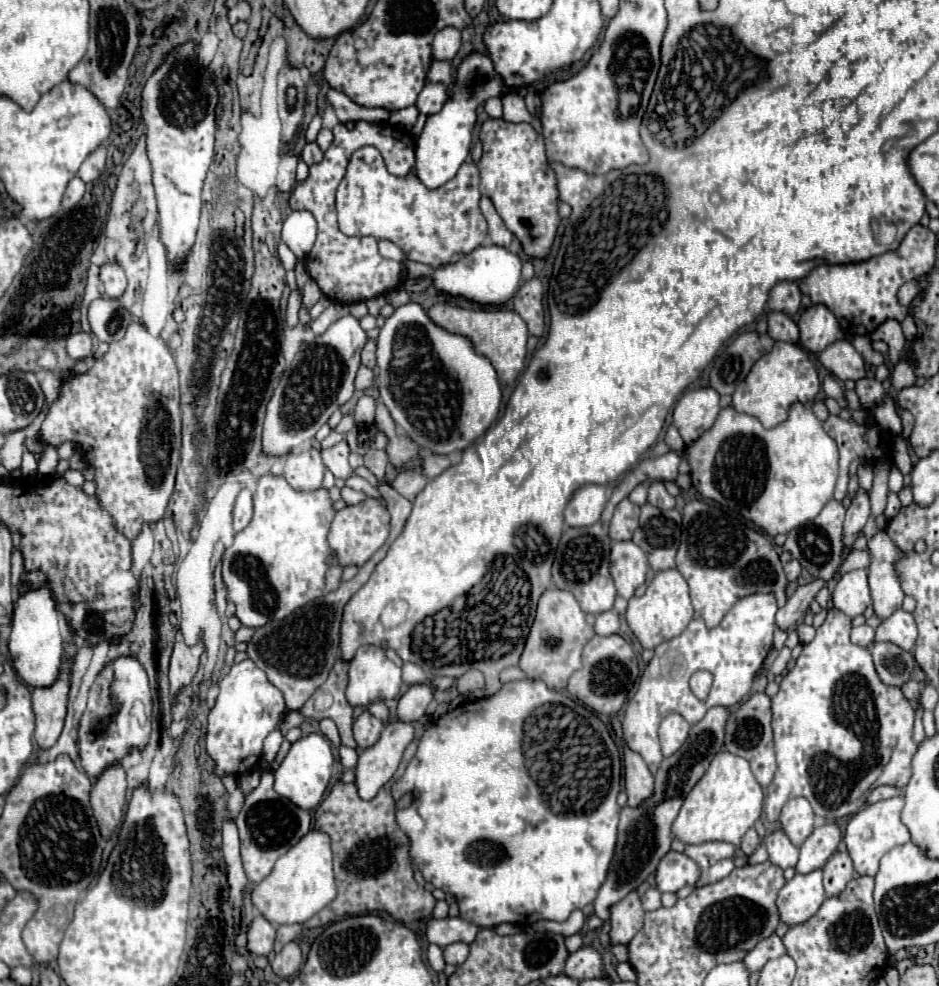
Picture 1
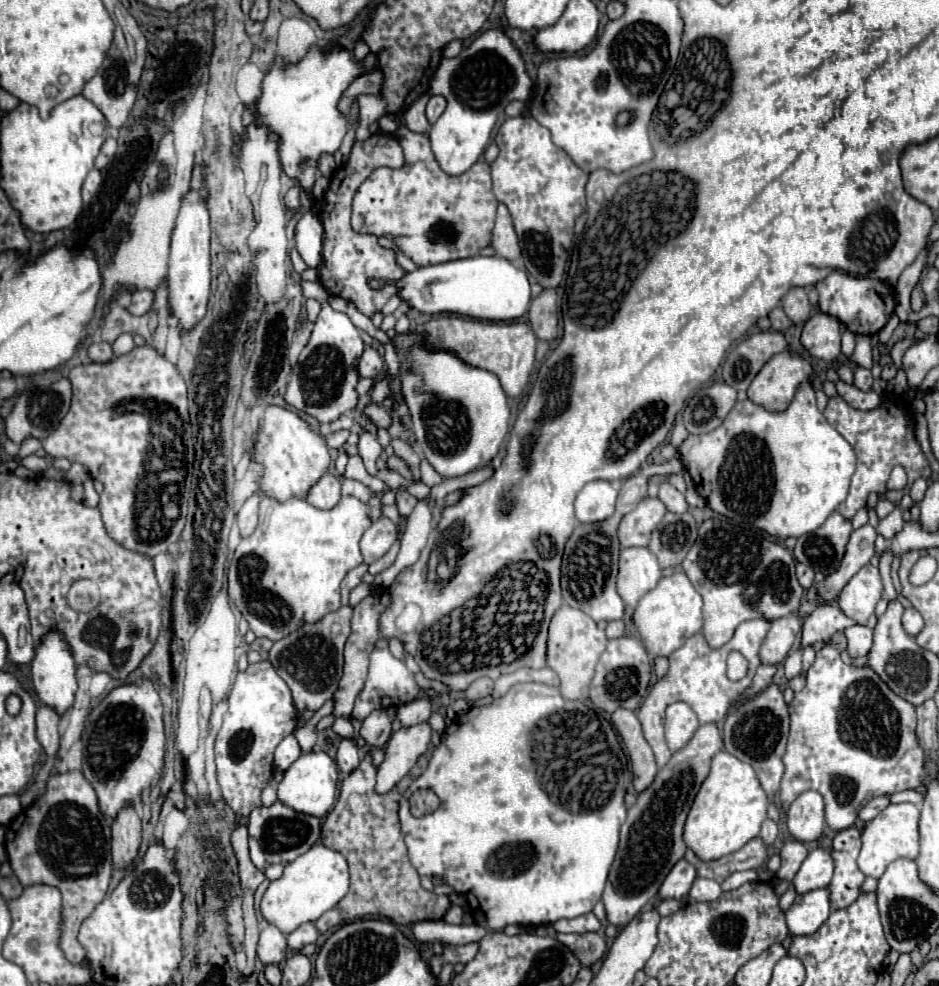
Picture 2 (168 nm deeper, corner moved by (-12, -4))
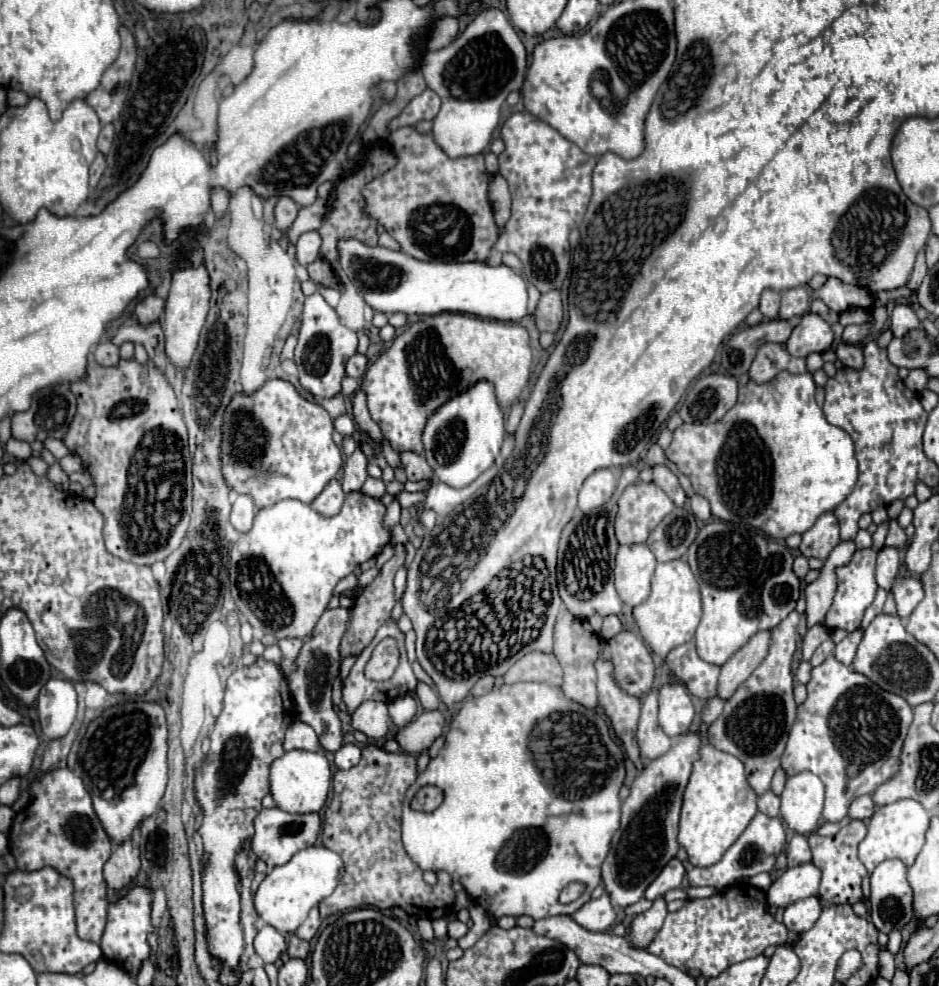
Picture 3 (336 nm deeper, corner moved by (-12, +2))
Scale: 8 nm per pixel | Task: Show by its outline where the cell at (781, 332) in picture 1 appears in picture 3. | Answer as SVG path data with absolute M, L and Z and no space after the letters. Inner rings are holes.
M765 290L765 292L763 292L759 310L763 312L763 316L765 316L767 320L779 318L779 300L781 300L781 294L779 294L779 292L775 292L775 290Z

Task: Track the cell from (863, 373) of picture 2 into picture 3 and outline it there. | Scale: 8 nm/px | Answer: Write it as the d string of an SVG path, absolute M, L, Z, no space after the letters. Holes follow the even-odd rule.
M839 344L837 346L837 358L851 370L861 370L865 366L863 352L851 344Z

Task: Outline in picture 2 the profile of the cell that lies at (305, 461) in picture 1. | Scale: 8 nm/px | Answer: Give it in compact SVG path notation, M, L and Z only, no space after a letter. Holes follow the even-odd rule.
M325 474L307 494L307 502L319 510L329 510L341 500L341 482L333 474Z

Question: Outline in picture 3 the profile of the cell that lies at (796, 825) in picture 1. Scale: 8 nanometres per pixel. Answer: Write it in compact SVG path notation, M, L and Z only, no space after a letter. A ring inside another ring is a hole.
M799 772L787 778L781 794L781 816L791 830L807 836L819 828L823 800L823 782L811 772Z

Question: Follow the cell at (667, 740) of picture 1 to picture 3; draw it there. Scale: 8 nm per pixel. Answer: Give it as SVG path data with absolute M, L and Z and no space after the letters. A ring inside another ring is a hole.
M665 684L659 690L659 726L667 736L685 734L693 722L695 708L681 684Z

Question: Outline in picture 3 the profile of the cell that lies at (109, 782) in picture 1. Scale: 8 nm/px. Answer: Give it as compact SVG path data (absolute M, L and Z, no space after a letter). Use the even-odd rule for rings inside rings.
M129 838L127 842L115 844L113 854L105 864L107 886L113 890L129 886L133 882L133 878L137 876L139 868L141 868L139 848L133 844L133 840Z

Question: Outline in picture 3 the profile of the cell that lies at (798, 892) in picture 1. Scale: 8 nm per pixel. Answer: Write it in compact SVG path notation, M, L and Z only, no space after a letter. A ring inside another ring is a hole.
M809 896L803 900L797 900L793 904L789 904L783 912L783 924L787 926L787 930L791 932L807 932L819 918L821 914L821 902L817 896Z

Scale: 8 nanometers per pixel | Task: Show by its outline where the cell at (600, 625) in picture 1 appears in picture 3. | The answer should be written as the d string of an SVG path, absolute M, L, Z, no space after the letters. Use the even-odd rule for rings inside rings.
M607 616L607 618L603 620L601 636L603 636L605 640L609 640L609 638L613 638L613 636L619 634L619 632L621 632L621 622L619 622L619 618L617 618L617 616Z

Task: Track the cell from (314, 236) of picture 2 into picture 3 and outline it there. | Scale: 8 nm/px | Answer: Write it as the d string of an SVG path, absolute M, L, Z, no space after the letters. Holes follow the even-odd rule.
M317 230L301 234L299 242L295 244L295 248L297 248L297 262L301 266L307 266L307 264L315 262L319 258L319 246L321 246L321 238L319 238Z

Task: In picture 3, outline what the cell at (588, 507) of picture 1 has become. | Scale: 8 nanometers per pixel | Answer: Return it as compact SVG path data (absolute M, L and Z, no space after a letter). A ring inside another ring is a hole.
M603 468L593 472L579 490L579 508L593 510L595 506L603 506L605 502L609 502L615 488L617 488L617 476L613 470Z

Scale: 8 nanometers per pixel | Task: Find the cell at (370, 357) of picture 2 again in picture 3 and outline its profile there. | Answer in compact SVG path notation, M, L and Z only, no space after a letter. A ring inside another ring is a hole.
M355 354L355 356L351 356L349 360L347 360L347 366L345 366L345 370L347 370L347 376L351 376L351 378L361 378L363 374L365 374L365 370L367 370L367 356L365 354Z

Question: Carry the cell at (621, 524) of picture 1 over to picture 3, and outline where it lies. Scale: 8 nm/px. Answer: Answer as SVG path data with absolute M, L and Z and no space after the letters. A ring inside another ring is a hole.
M653 482L629 486L619 498L615 532L619 544L645 542L655 526L675 508L669 496Z

